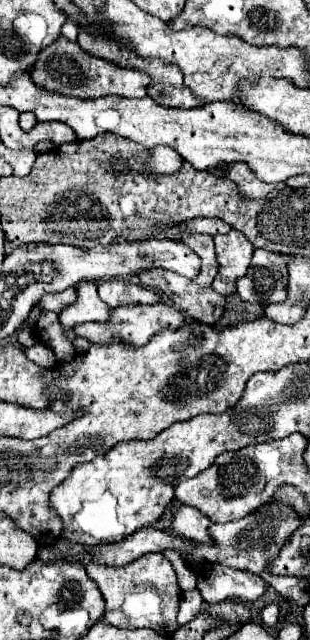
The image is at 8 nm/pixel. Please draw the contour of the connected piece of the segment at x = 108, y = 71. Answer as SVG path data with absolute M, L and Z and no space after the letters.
M60 37L56 43L52 43L50 47L42 49L38 53L38 61L30 75L38 87L42 87L50 93L74 95L80 99L96 99L102 95L142 98L147 95L146 87L150 83L148 75L144 75L140 71L128 71L110 61L92 57L92 55L84 53L78 43L70 43L64 37Z

